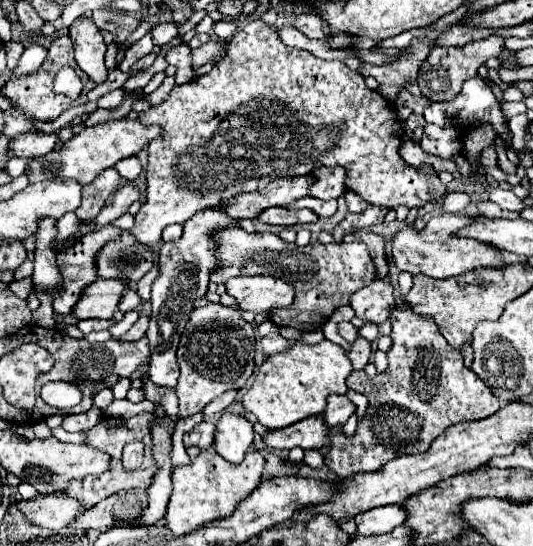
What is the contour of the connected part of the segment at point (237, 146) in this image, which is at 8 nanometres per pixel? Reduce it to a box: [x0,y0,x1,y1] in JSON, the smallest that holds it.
[130,19,444,249]

